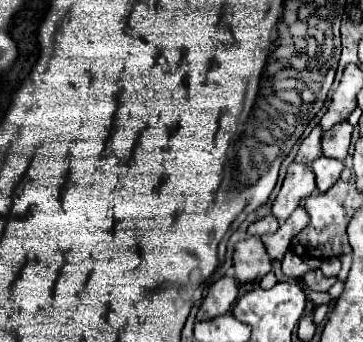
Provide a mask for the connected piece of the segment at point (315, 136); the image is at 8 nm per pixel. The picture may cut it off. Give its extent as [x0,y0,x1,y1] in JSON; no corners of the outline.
[296,126,322,164]

